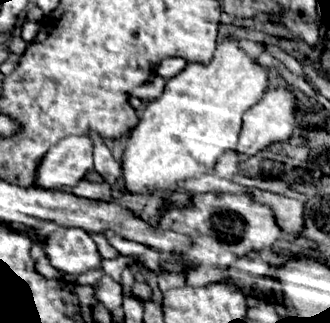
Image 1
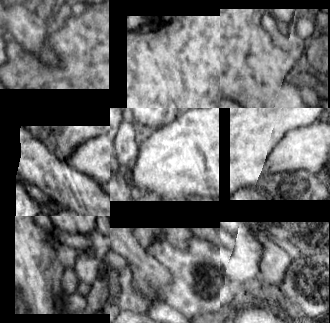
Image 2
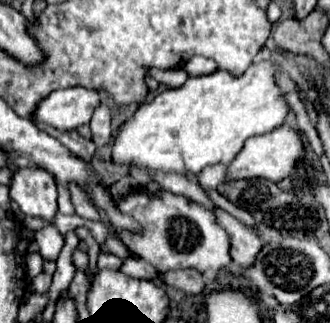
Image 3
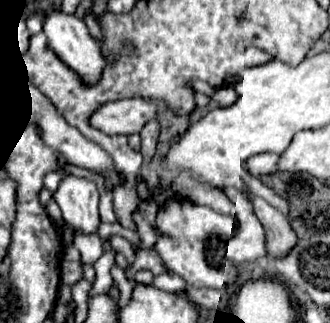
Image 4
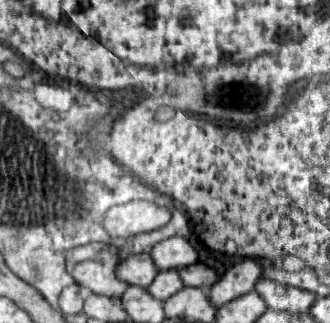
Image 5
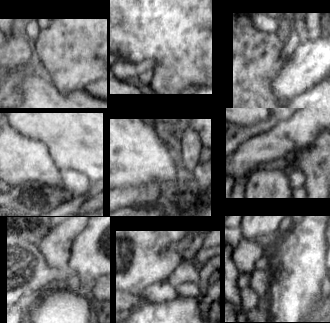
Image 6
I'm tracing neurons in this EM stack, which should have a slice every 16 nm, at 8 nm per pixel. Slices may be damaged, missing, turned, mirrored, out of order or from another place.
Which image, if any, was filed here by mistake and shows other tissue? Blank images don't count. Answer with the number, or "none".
5

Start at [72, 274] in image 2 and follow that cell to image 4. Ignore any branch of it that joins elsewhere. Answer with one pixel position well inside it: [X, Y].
[71, 274]

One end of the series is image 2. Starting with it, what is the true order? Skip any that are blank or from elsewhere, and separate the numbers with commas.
2, 1, 3, 6, 4

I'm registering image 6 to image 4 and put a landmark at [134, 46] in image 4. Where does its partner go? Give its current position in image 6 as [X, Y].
[243, 62]

